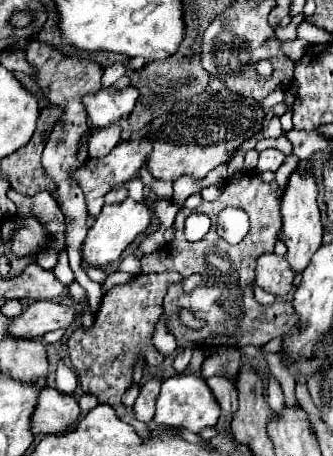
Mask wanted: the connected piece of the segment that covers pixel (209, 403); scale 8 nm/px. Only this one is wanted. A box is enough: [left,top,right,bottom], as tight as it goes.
[155,373,221,433]

